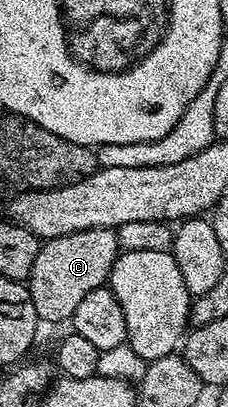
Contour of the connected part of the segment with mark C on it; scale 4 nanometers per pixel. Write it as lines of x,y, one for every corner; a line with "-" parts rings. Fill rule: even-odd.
87,229
48,238
35,255
35,267
27,282
38,322
68,322
79,302
108,282
118,252
117,235
112,229

